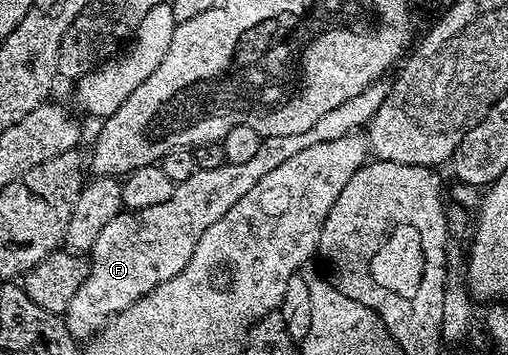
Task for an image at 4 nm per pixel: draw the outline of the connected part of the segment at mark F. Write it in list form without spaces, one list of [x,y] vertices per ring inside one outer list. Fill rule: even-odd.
[[[382,83],[364,87],[360,95],[352,95],[348,103],[340,103],[340,107],[332,107],[328,115],[320,115],[308,131],[300,131],[296,135],[272,135],[263,137],[260,151],[248,163],[224,164],[213,171],[198,169],[188,179],[177,182],[172,199],[164,203],[156,203],[152,207],[123,211],[116,214],[100,235],[96,235],[96,243],[88,250],[88,268],[84,283],[68,303],[64,320],[68,331],[75,339],[86,339],[93,336],[105,326],[111,317],[127,309],[136,299],[154,289],[160,283],[172,279],[184,269],[192,251],[196,251],[196,243],[200,243],[200,235],[216,223],[230,210],[268,171],[280,167],[284,159],[292,159],[292,155],[313,147],[316,143],[328,143],[332,139],[347,137],[348,134],[367,126],[380,111],[380,103],[384,103],[388,89]]]

